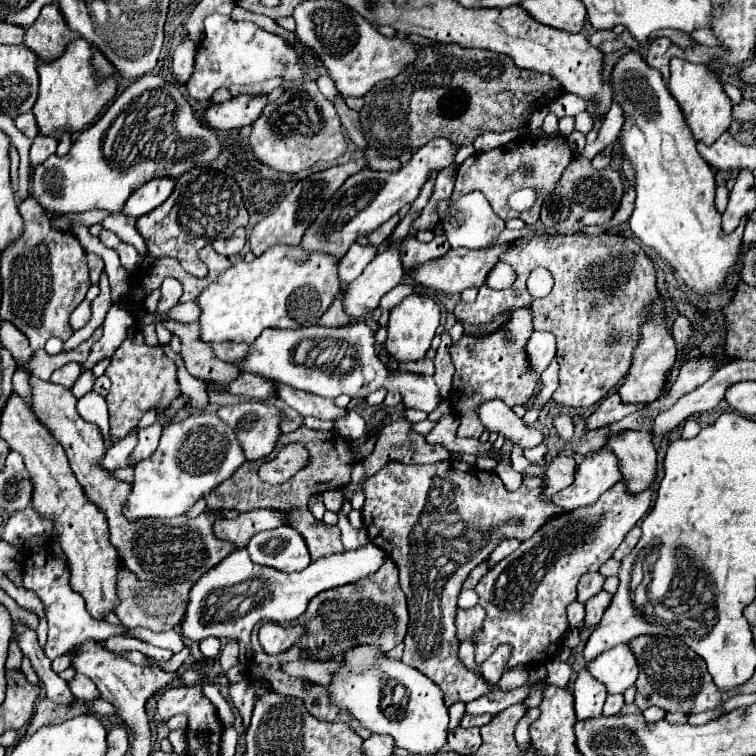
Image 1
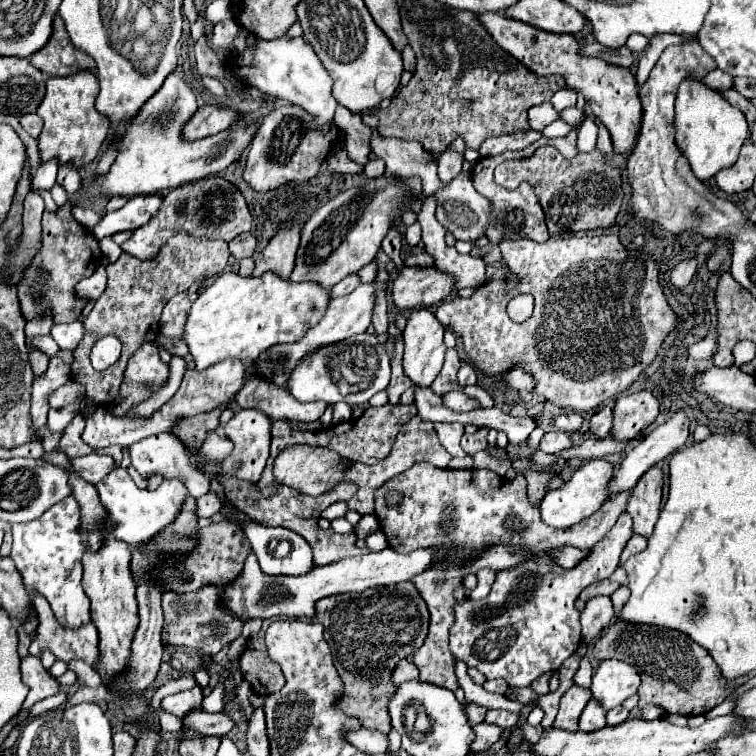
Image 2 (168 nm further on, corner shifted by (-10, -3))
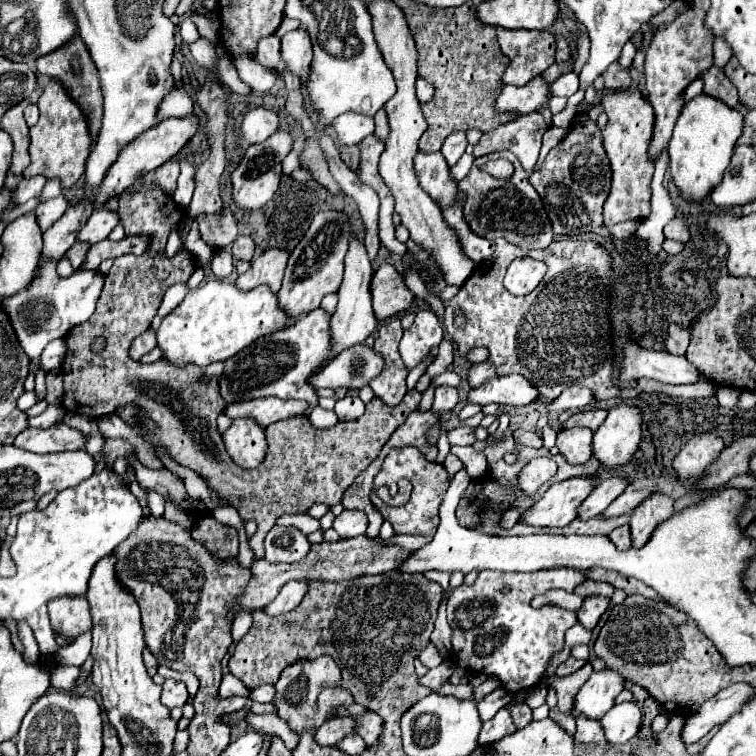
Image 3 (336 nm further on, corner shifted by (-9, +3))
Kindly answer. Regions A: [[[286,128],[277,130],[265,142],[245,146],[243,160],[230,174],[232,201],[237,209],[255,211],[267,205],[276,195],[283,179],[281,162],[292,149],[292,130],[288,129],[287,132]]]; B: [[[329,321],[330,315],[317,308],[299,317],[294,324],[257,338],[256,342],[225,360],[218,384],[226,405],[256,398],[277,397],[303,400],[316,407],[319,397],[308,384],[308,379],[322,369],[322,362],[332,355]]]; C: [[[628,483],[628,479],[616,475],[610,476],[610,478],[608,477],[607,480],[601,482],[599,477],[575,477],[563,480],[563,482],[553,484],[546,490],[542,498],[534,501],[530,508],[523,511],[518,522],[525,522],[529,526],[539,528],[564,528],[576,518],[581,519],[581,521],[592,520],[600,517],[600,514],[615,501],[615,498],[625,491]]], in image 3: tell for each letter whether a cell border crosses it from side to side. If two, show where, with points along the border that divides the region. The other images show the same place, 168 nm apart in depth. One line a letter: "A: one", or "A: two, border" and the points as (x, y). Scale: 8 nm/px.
A: one
B: one
C: two, border (600, 483), (578, 506), (575, 513), (576, 517)

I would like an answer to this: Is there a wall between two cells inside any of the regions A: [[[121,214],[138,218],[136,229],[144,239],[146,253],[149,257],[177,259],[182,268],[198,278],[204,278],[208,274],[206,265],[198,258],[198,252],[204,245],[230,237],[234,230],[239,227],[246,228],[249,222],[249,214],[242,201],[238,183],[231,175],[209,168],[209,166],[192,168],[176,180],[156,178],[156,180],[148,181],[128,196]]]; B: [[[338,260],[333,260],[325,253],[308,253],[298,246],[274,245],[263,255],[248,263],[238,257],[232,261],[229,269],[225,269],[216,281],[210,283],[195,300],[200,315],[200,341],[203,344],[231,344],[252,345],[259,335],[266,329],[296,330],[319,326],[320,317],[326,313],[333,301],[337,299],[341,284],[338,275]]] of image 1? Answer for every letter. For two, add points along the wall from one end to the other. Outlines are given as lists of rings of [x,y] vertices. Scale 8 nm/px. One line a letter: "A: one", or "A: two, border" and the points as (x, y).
A: two, border (175, 180), (171, 192), (163, 201), (150, 212), (138, 218)
B: one

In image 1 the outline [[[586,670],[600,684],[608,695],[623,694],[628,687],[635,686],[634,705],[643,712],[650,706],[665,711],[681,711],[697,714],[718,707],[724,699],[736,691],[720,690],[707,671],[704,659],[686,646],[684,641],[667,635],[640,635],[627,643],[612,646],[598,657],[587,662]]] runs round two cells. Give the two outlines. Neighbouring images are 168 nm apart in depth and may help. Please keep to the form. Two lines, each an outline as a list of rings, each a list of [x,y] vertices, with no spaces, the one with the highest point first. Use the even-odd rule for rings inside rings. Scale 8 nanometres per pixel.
[[[640,635],[627,641],[639,669],[635,681],[634,705],[643,712],[650,706],[665,711],[681,711],[684,714],[697,714],[718,707],[724,699],[736,691],[720,690],[707,671],[704,659],[686,646],[684,641],[667,635]]]
[[[619,643],[600,653],[587,662],[585,668],[604,685],[608,695],[623,694],[628,687],[635,686],[639,674],[636,659],[627,643]]]

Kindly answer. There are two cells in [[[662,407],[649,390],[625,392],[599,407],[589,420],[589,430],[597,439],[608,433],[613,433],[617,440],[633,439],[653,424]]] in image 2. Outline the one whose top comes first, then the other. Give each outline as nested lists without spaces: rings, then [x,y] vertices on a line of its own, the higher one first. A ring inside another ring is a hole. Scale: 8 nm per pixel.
[[[649,390],[618,395],[611,433],[617,440],[633,439],[638,432],[653,424],[662,407],[663,404]]]
[[[615,399],[607,401],[603,406],[599,407],[589,422],[589,430],[597,439],[602,439],[611,433],[613,425],[613,416],[615,408]]]

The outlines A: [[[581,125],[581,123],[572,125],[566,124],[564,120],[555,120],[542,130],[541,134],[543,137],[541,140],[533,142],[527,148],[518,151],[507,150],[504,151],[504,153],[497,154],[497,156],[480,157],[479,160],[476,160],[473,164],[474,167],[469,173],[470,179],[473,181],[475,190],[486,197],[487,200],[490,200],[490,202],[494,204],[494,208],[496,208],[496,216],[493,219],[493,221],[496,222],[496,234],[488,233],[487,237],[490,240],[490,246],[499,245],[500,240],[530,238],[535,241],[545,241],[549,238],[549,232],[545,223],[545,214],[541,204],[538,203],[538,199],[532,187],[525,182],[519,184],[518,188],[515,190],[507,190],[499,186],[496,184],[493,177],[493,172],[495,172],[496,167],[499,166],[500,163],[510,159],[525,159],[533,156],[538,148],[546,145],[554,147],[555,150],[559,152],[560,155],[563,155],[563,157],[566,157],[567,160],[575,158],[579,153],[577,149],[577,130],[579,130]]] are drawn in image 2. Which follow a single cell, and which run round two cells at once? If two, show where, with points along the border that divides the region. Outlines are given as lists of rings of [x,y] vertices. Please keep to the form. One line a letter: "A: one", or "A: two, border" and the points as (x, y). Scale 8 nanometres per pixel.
A: two, border (576, 131), (571, 130), (566, 135), (560, 137), (543, 137)

